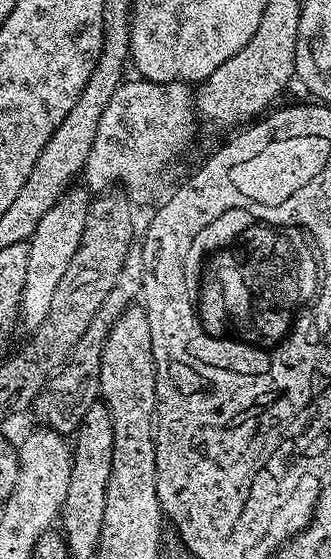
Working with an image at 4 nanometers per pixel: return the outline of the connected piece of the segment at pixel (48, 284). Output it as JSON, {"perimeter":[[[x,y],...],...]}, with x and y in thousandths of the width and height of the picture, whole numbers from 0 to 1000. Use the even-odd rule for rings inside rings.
{"perimeter":[[[208,336],[184,347],[169,367],[115,397],[94,426],[79,433],[85,462],[79,463],[79,506],[66,506],[66,535],[60,537],[57,580],[94,592],[139,571],[151,558],[151,542],[163,537],[163,521],[187,492],[199,492],[199,478],[211,478],[211,463],[224,463],[224,449],[236,449],[236,435],[248,435],[248,413],[260,413],[260,385],[272,345],[263,336]]]}

